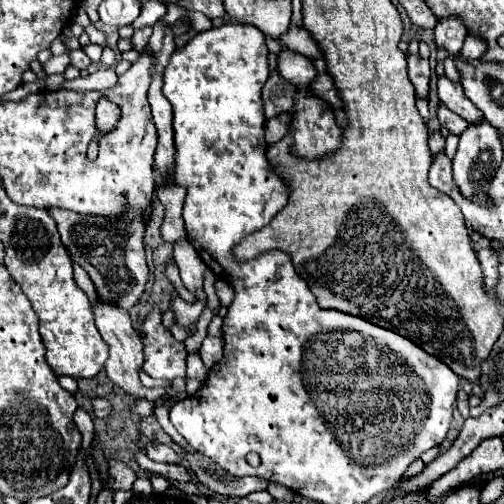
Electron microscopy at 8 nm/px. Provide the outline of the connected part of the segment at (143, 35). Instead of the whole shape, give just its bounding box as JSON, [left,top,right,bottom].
[132,28,152,52]

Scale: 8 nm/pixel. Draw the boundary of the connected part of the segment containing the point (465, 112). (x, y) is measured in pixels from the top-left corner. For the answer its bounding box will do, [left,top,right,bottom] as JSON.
[438,76,484,124]

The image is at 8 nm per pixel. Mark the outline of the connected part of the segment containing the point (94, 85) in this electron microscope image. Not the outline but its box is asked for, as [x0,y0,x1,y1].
[60,68,118,92]

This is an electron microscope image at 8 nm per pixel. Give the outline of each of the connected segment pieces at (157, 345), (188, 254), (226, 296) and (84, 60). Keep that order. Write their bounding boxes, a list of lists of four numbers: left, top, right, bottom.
[[142,310,186,378],[174,242,208,304],[216,280,234,308],[70,48,92,70]]

